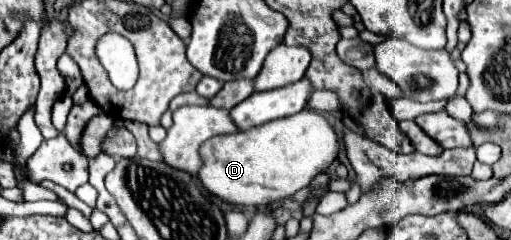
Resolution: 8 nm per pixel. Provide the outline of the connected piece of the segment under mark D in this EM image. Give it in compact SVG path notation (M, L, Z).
M307 108L307 110L301 110L299 114L271 120L257 128L239 130L235 134L215 136L207 140L207 144L203 144L201 148L203 168L199 170L199 180L211 194L219 196L225 202L231 202L239 208L241 206L257 208L257 206L267 206L285 196L293 196L297 190L309 186L319 172L325 172L331 166L337 154L339 154L339 136L335 134L333 126L325 120L323 114Z

